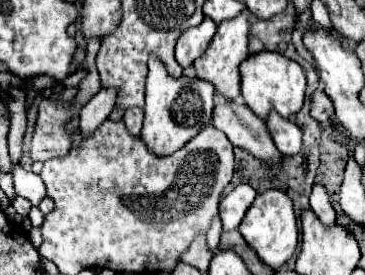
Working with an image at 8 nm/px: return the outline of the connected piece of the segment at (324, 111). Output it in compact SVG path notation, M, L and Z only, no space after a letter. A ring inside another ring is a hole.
M315 91L311 95L311 117L319 123L329 121L333 117L333 103L323 91Z

